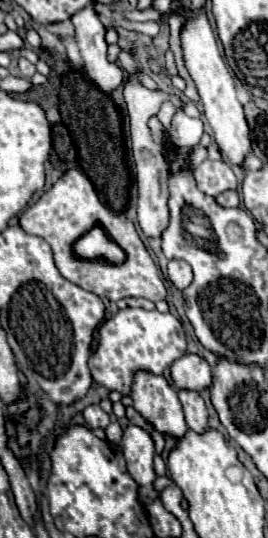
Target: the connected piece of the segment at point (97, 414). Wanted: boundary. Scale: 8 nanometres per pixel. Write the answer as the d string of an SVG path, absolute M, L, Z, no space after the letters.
M90 405L90 407L86 407L86 409L84 409L84 419L86 419L86 425L88 425L90 429L96 429L96 427L106 429L106 427L110 425L110 419L108 419L108 415L100 409L100 405Z

